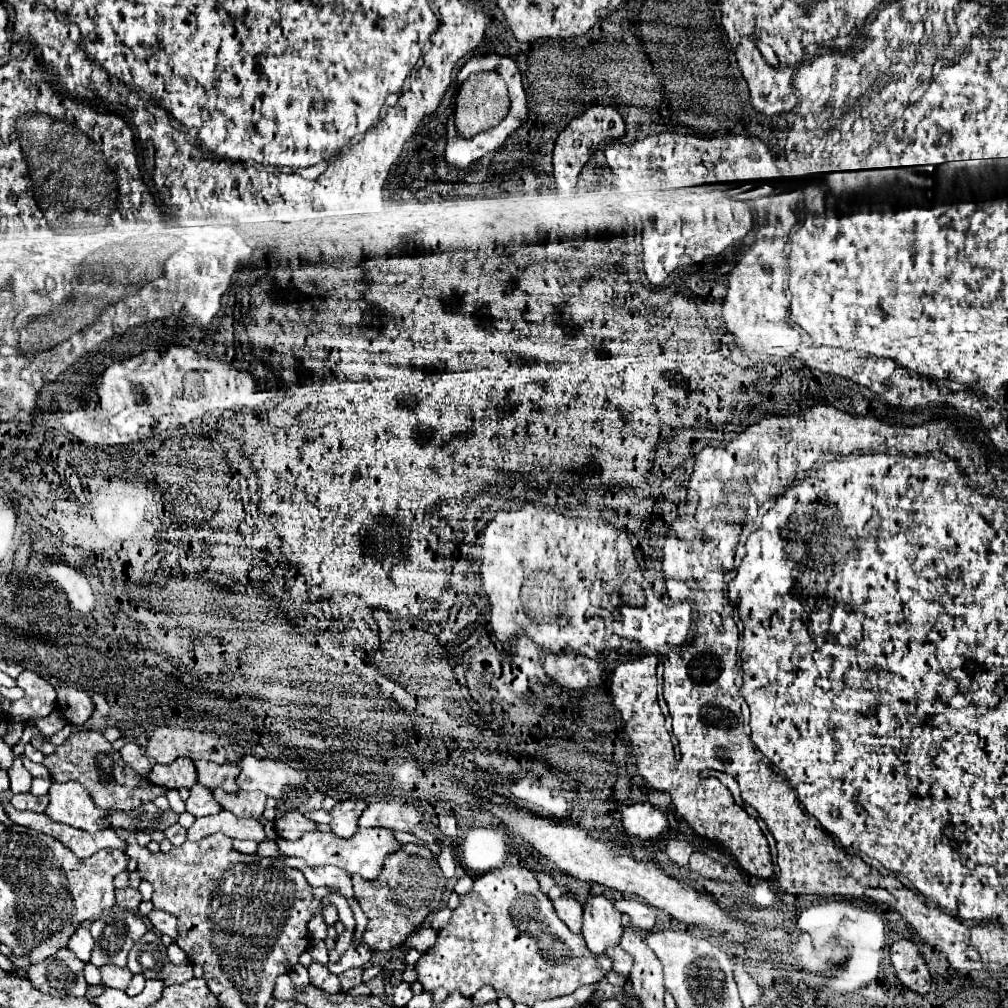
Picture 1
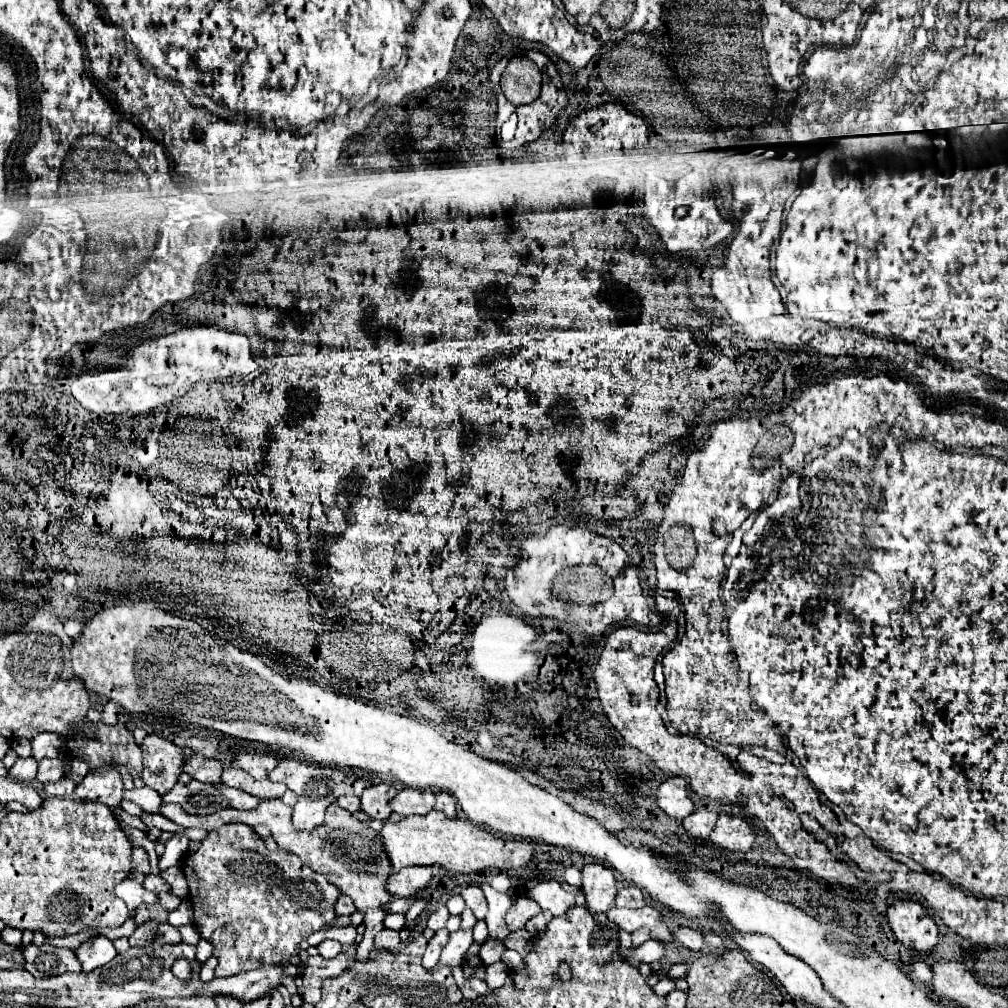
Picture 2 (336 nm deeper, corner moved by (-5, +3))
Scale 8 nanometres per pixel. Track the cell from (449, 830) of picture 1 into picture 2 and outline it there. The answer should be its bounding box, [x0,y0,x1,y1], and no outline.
[435,792,456,818]

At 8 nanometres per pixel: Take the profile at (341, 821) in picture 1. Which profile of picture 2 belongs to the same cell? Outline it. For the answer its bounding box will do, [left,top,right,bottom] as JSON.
[362,784,398,820]

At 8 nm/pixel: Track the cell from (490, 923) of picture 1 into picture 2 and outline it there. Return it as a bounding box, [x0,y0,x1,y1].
[624,940,666,966]

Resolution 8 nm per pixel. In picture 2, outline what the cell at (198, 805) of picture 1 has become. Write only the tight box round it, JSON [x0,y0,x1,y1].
[218,784,260,810]

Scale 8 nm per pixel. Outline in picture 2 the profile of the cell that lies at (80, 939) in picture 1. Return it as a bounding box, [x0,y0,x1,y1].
[76,936,118,972]

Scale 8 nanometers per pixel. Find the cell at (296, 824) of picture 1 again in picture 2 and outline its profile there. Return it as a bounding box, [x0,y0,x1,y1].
[160,800,394,962]

